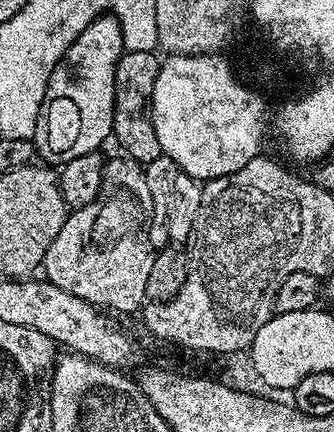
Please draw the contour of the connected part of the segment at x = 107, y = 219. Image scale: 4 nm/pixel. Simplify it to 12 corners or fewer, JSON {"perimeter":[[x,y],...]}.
{"perimeter":[[104,161],[68,213],[46,281],[131,314],[156,251],[143,166]]}

